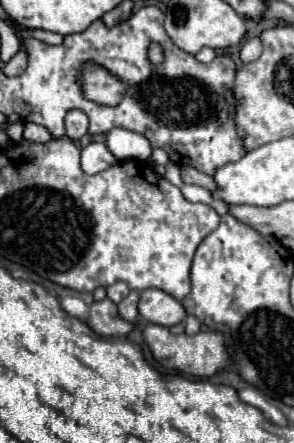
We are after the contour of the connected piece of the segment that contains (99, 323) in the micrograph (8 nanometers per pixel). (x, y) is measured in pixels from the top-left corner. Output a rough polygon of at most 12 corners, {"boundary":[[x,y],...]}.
{"boundary":[[110,299],[94,301],[86,325],[106,337],[122,337],[134,329],[118,319]]}

